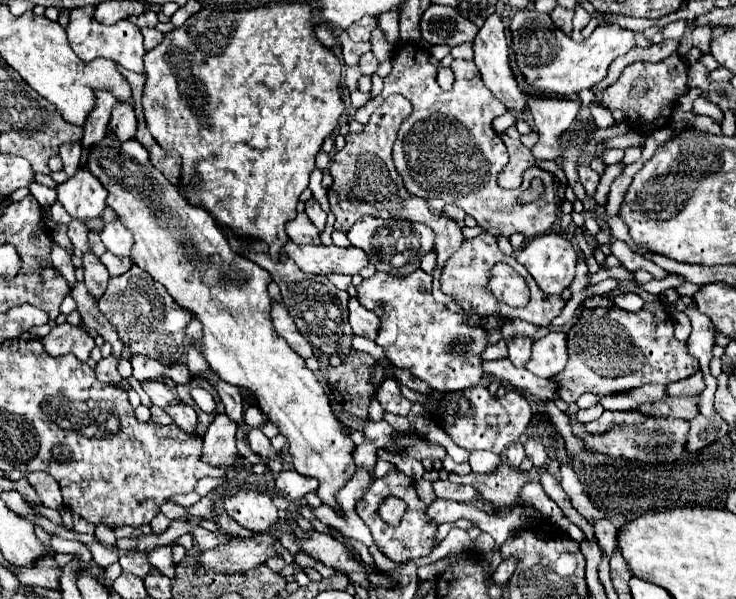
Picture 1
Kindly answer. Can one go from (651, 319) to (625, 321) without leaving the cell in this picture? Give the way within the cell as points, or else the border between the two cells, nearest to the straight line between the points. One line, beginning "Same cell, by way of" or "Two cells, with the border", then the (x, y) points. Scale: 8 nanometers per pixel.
Same cell, by way of (641, 329)

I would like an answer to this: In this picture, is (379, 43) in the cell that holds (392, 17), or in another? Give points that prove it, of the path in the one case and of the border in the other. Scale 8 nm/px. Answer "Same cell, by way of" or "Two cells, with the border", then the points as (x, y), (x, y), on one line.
Two cells, with the border (377, 27), (381, 28), (387, 40), (394, 45)

